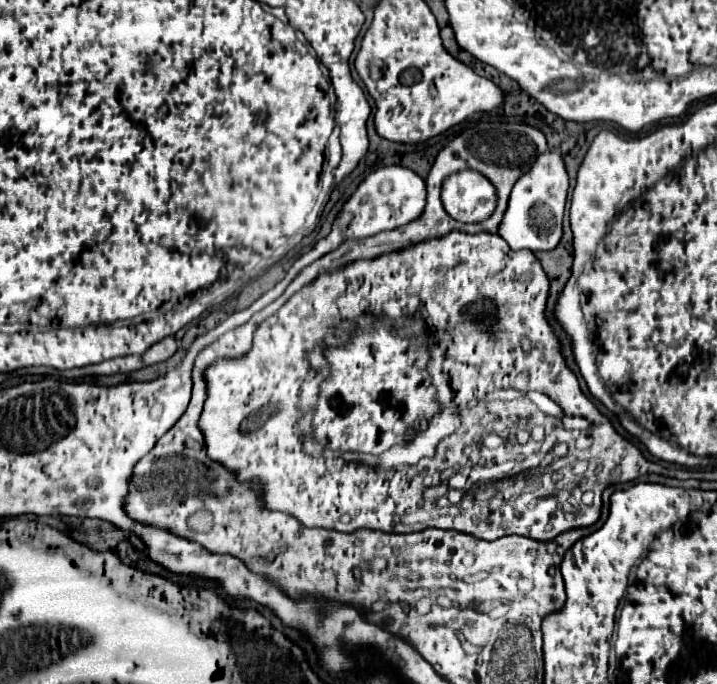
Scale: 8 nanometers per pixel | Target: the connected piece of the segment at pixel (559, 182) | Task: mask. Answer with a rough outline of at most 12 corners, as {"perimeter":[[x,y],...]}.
{"perimeter":[[559,151],[515,183],[499,235],[513,251],[563,237],[569,175]]}

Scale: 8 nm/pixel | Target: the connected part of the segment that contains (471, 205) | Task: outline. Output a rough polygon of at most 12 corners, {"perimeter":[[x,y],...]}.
{"perimeter":[[467,169],[445,179],[441,201],[455,221],[481,223],[497,195]]}

